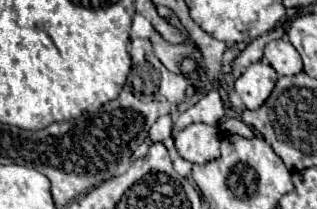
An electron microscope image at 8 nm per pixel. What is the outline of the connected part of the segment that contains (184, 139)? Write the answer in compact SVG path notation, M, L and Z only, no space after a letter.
M190 124L174 138L178 154L192 164L206 164L220 156L220 130L208 124Z

